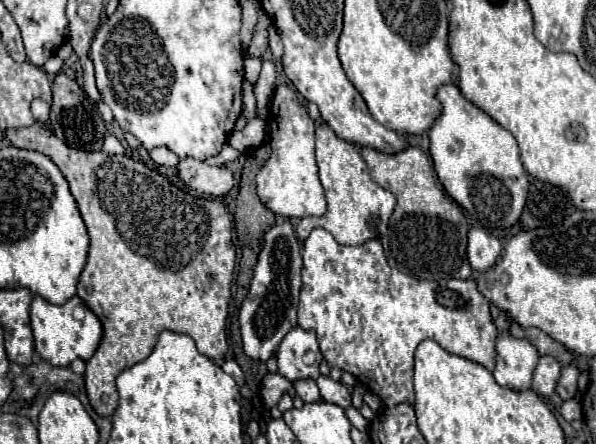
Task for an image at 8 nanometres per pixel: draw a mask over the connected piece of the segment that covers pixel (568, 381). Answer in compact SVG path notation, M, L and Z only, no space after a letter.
M574 364L562 366L560 380L558 380L558 386L556 386L556 394L562 400L570 400L570 398L576 396L576 392L578 392L578 376L580 376L580 370Z

